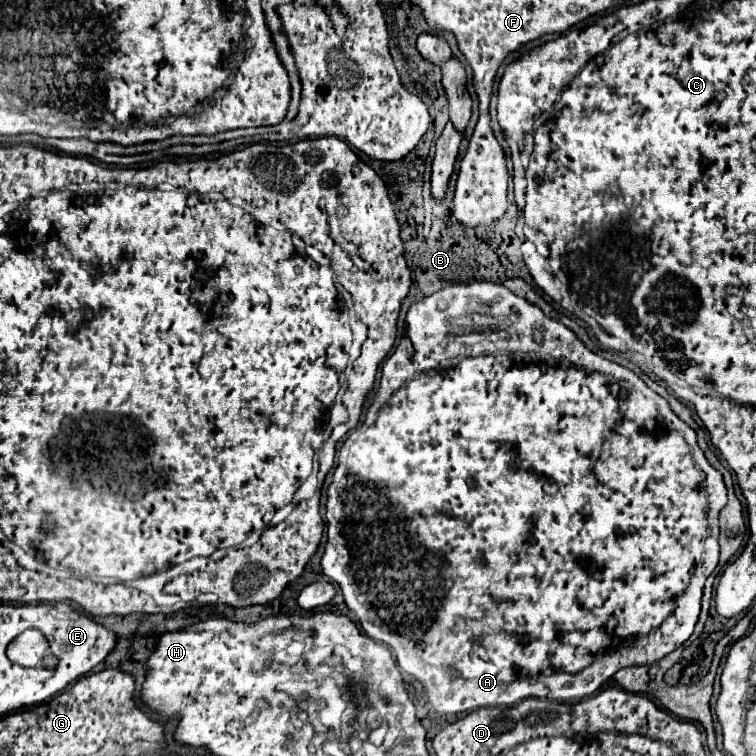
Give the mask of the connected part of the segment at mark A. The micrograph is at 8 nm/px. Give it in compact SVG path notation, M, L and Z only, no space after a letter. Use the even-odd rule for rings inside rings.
M460 283L444 287L408 309L406 333L400 339L400 345L382 363L380 387L368 407L366 417L376 417L376 423L372 423L372 427L364 427L364 431L360 431L356 439L352 439L352 435L348 433L338 455L338 463L342 465L336 467L332 483L328 487L328 541L322 555L322 571L340 585L344 603L348 605L348 609L356 613L362 625L360 629L352 622L350 633L346 631L348 623L342 623L344 631L340 635L346 637L340 636L340 641L348 642L349 636L352 652L354 649L360 649L362 633L362 637L372 637L372 641L386 647L394 663L398 661L402 671L406 671L424 685L426 697L438 713L470 713L478 707L514 705L528 697L550 699L560 703L580 701L582 697L596 693L600 685L608 681L616 671L624 667L656 663L658 659L680 647L692 635L700 613L704 581L718 565L720 555L718 513L728 501L722 473L708 463L708 459L696 443L694 429L690 429L670 409L664 397L646 387L644 381L630 369L592 353L576 337L572 329L546 317L536 305L516 297L504 285ZM610 375L632 383L650 399L646 399L628 383L612 379Z

